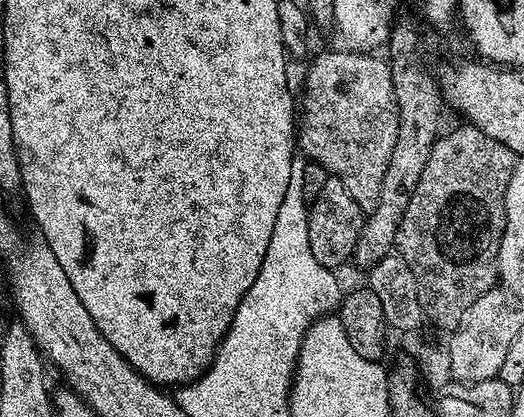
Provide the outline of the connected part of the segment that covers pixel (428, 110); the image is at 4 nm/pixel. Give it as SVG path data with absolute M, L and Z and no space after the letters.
M396 64L396 109L400 117L398 118L398 132L394 138L394 150L390 150L390 162L386 166L386 174L382 178L382 190L378 194L378 206L374 206L374 210L367 213L364 217L364 225L362 230L358 234L358 242L354 246L354 254L352 260L358 267L364 268L363 270L371 270L375 264L382 262L382 258L393 255L396 247L396 235L398 234L398 226L402 222L402 214L406 214L406 206L410 202L410 198L414 194L414 190L418 186L418 178L422 178L422 170L426 166L426 158L430 158L430 150L432 149L432 143L441 135L442 127L440 128L440 111L445 111L446 101L443 96L440 95L440 85L434 79L433 73L428 68L422 72L412 72L412 68L404 68L404 64Z

